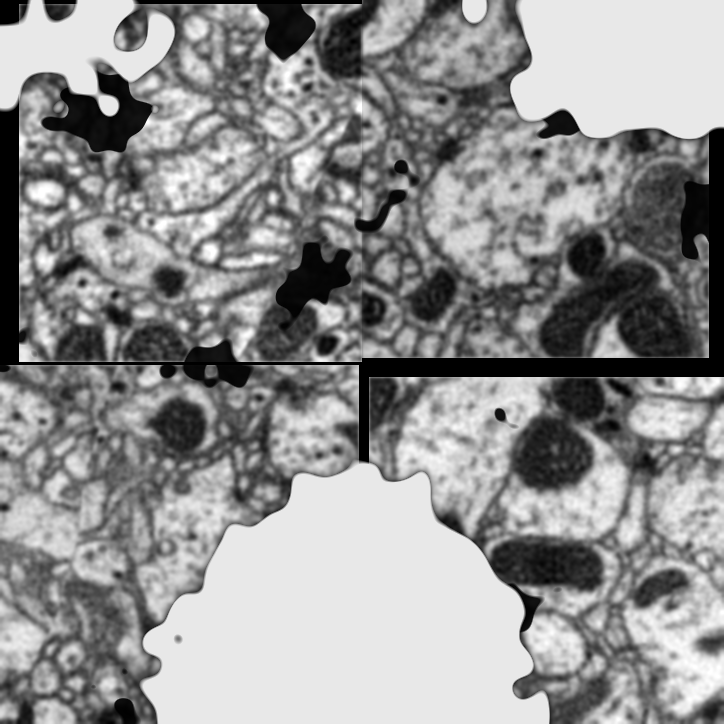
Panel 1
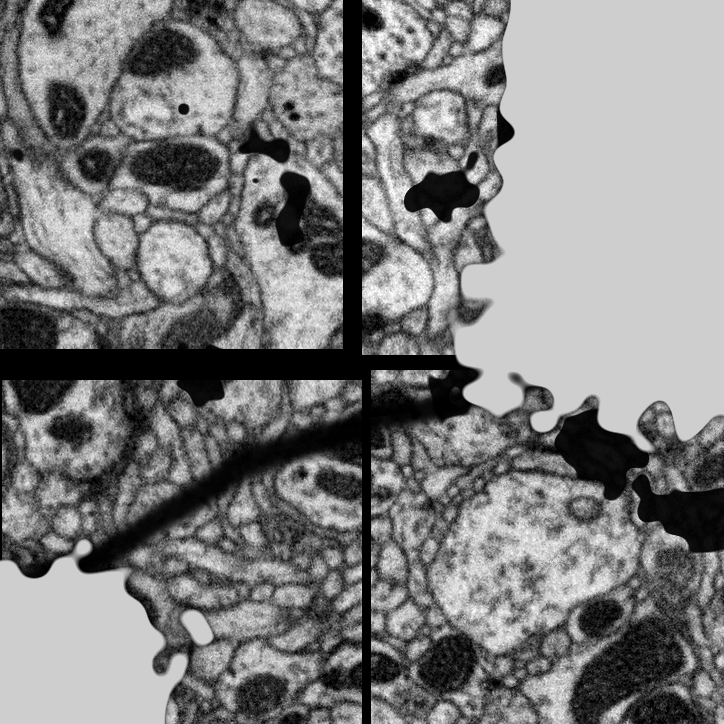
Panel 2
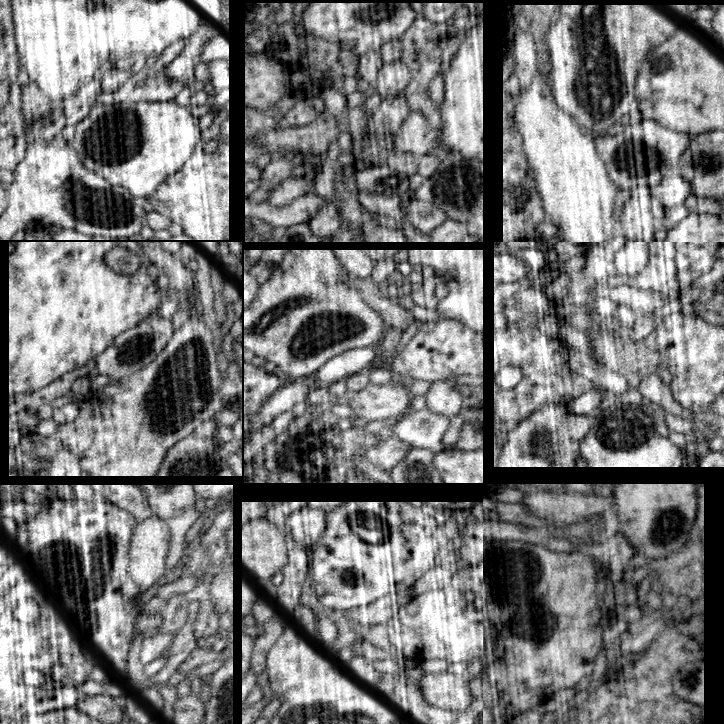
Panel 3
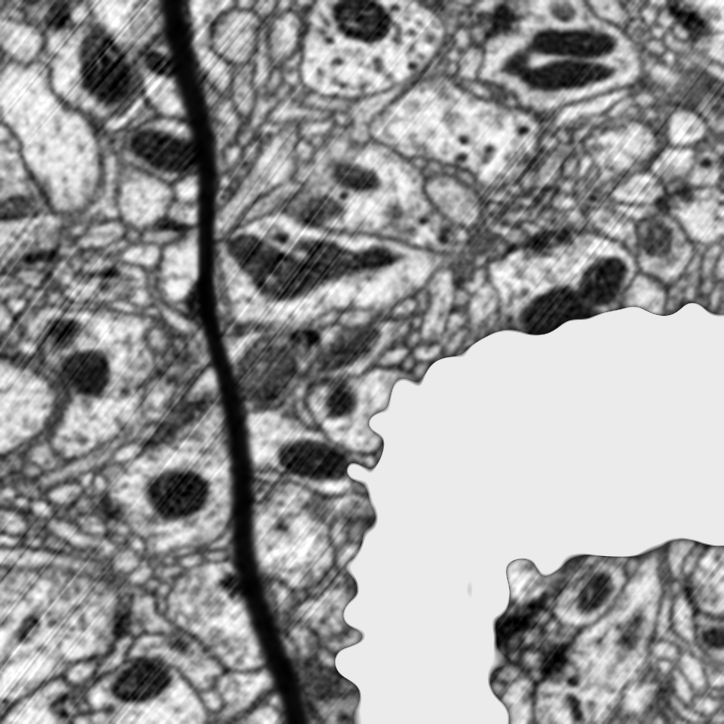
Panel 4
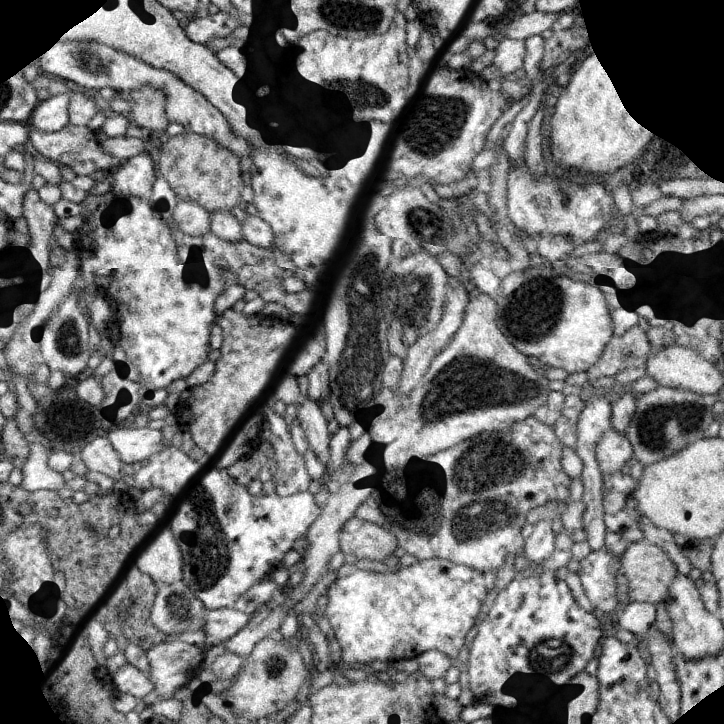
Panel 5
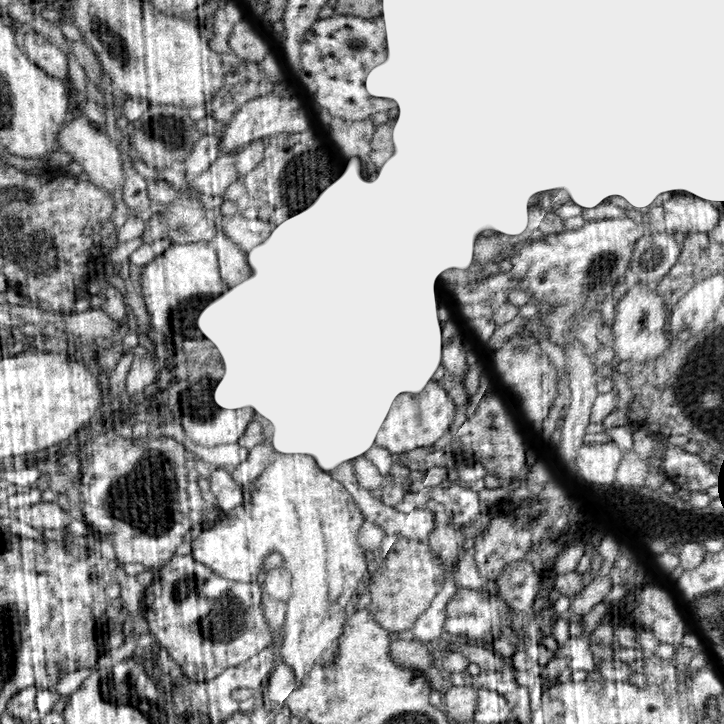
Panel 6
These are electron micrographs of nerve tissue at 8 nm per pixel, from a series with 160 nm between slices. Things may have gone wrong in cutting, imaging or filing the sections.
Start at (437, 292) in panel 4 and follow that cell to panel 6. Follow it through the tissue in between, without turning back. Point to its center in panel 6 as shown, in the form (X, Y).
(452, 355)

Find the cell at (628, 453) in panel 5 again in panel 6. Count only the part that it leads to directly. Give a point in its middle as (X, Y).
(262, 117)

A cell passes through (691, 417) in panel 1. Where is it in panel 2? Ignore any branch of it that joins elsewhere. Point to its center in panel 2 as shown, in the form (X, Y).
(268, 24)

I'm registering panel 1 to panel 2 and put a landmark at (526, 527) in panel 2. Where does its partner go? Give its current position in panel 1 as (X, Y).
(513, 158)

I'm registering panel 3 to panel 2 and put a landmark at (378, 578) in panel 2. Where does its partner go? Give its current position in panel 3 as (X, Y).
(387, 108)

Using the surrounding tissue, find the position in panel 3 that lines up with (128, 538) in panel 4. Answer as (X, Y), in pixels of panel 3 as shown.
(606, 280)

